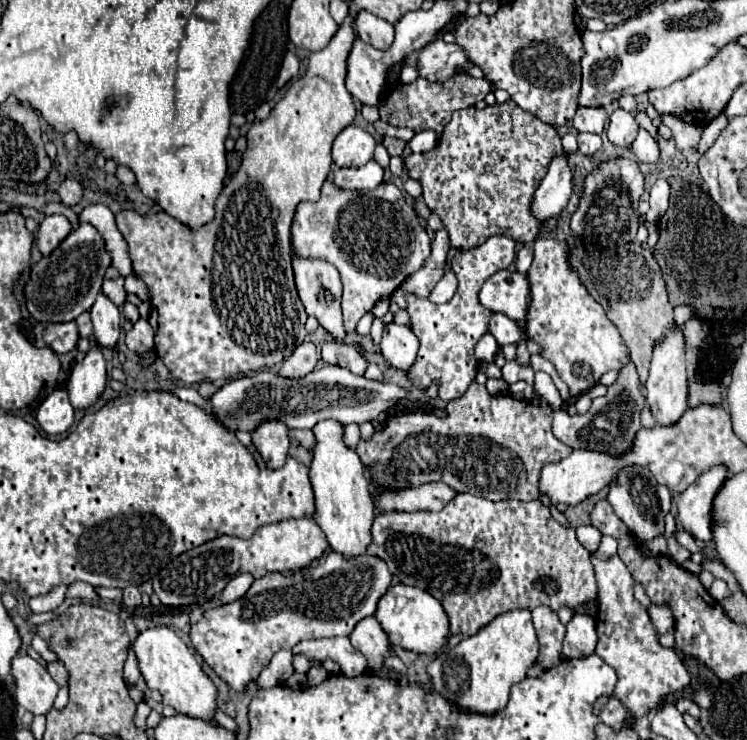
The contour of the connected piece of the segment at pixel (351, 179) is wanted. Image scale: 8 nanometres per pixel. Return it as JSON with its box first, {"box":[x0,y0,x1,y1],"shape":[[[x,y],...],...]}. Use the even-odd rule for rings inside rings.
{"box":[333,159,383,191],"shape":[[[371,159],[363,167],[349,167],[349,169],[335,169],[333,171],[333,183],[341,189],[357,189],[357,191],[369,191],[375,189],[379,183],[383,183],[383,167]]]}

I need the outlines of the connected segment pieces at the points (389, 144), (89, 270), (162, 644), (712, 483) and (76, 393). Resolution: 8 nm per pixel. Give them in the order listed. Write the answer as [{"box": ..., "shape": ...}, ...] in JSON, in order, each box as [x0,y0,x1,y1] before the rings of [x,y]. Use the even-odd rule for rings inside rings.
[{"box":[383,137,407,157],"shape":[[[385,137],[385,139],[383,139],[383,145],[387,147],[389,155],[395,157],[395,155],[403,155],[407,143],[405,143],[403,139],[397,139],[397,137]]]},{"box":[23,223,111,325],"shape":[[[79,223],[79,227],[73,229],[51,255],[33,263],[23,289],[29,315],[45,325],[75,321],[81,313],[93,307],[109,265],[111,253],[103,249],[101,233],[91,223]]]},{"box":[135,627,217,723],"shape":[[[155,627],[141,631],[135,641],[135,655],[139,661],[141,675],[145,677],[149,689],[157,689],[163,695],[163,705],[171,705],[179,715],[207,719],[207,723],[217,723],[217,687],[205,675],[205,671],[197,663],[195,655],[187,649],[187,645],[173,633],[173,629]]]},{"box":[677,465,729,543],"shape":[[[715,465],[679,495],[677,521],[697,541],[707,543],[713,539],[713,531],[711,531],[713,499],[719,493],[719,487],[723,487],[727,479],[729,479],[729,469],[723,465]]]},{"box":[67,343,107,409],"shape":[[[95,343],[91,351],[85,355],[85,359],[79,361],[69,375],[67,391],[71,405],[75,409],[89,409],[99,399],[105,385],[107,385],[105,359]]]}]

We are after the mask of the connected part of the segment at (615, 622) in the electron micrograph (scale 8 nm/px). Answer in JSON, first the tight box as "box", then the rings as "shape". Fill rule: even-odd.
{"box":[591,555,689,717],"shape":[[[591,555],[591,565],[597,577],[597,633],[599,643],[595,653],[617,671],[619,683],[615,687],[615,697],[633,713],[633,717],[643,717],[657,707],[657,701],[667,695],[681,691],[689,685],[689,673],[681,659],[675,655],[673,647],[663,647],[659,643],[659,631],[655,631],[647,609],[633,597],[633,577],[625,563],[613,555],[601,559]]]}

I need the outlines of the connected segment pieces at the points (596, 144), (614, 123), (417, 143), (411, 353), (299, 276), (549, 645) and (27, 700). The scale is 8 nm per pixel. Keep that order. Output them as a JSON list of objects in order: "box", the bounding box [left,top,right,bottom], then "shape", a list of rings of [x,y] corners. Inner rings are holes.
[{"box":[577,133,601,157],"shape":[[[579,133],[577,135],[577,141],[579,141],[579,151],[587,157],[595,155],[597,149],[601,149],[601,137],[599,135],[593,135],[593,133]]]},{"box":[607,109,637,147],"shape":[[[615,109],[611,119],[609,119],[609,129],[607,129],[607,137],[613,145],[617,147],[631,147],[631,143],[635,141],[635,135],[637,135],[637,121],[631,113],[623,111],[623,109]]]},{"box":[409,131,439,153],"shape":[[[425,131],[421,135],[415,135],[409,141],[409,147],[411,147],[413,153],[425,153],[425,151],[429,151],[437,145],[437,139],[439,139],[439,135],[435,131]]]},{"box":[381,325,419,371],"shape":[[[385,325],[383,339],[381,339],[381,353],[389,367],[397,371],[409,371],[415,363],[419,349],[419,341],[407,325]]]},{"box":[293,255,347,341],"shape":[[[293,255],[293,271],[295,271],[295,283],[299,291],[299,299],[307,311],[307,315],[313,315],[319,325],[333,335],[335,341],[345,341],[347,333],[343,329],[343,317],[341,317],[341,279],[339,271],[323,261],[323,259],[303,259],[299,255]]]},{"box":[533,607,565,669],"shape":[[[537,607],[537,609],[533,609],[533,623],[535,623],[539,645],[541,645],[537,663],[543,669],[559,665],[561,663],[561,641],[565,637],[565,627],[557,619],[557,613],[549,607]]]},{"box":[13,655,59,715],"shape":[[[29,655],[15,657],[13,677],[15,677],[13,693],[17,705],[21,705],[33,715],[47,715],[47,711],[53,709],[53,701],[59,687],[39,661],[35,661]]]}]

